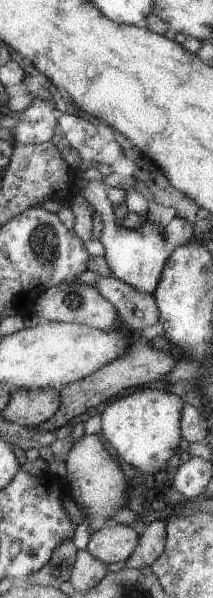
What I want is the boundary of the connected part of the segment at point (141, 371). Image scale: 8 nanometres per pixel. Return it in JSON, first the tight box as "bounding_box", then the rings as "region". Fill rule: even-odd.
{"bounding_box":[46,338,180,432],"region":[[[145,338],[136,340],[128,354],[117,360],[110,366],[106,366],[96,372],[93,376],[86,377],[84,380],[66,385],[58,389],[62,399],[62,408],[53,416],[46,425],[48,432],[54,432],[68,425],[75,417],[91,411],[93,407],[99,407],[101,403],[109,403],[113,399],[119,398],[125,389],[139,387],[145,383],[155,383],[155,381],[166,381],[166,378],[177,367],[180,359],[173,356],[173,352],[163,351],[163,349],[154,349],[150,342]]]}

